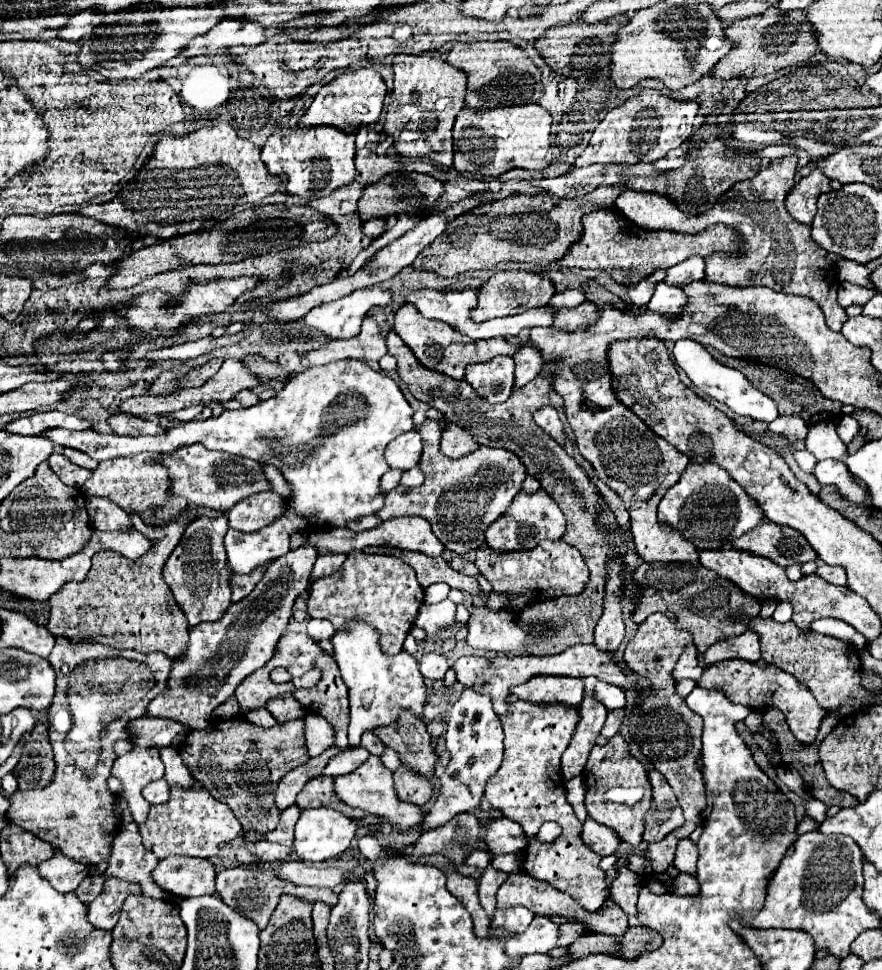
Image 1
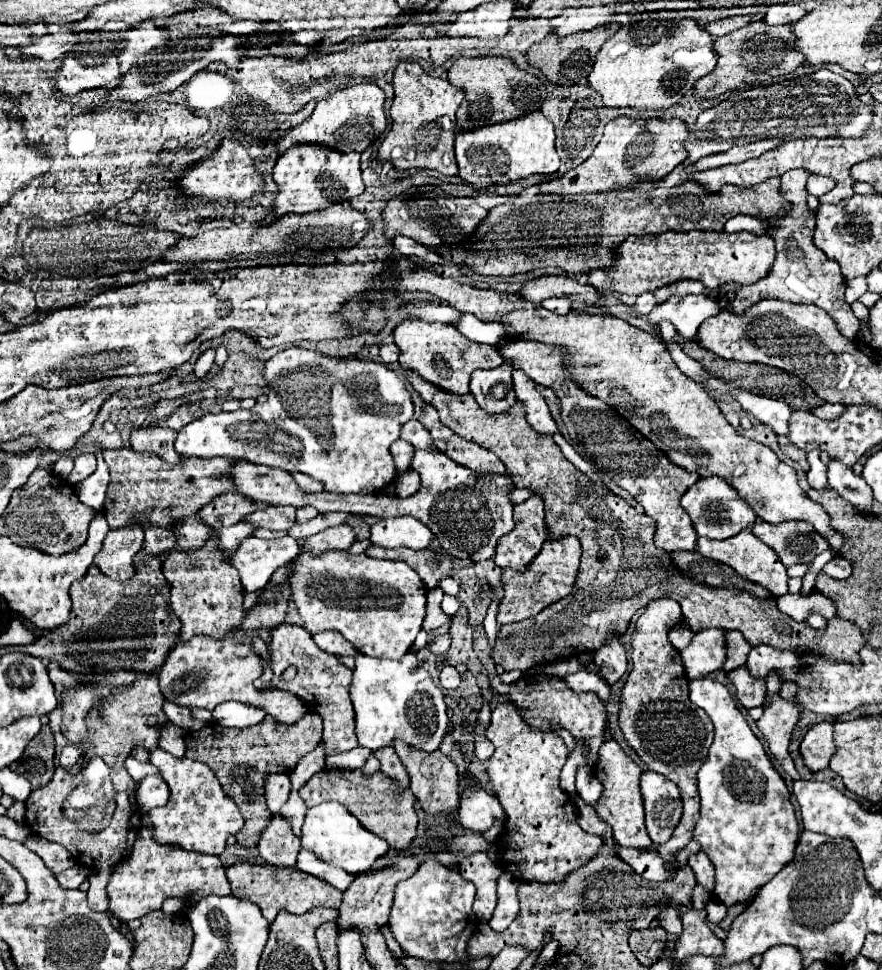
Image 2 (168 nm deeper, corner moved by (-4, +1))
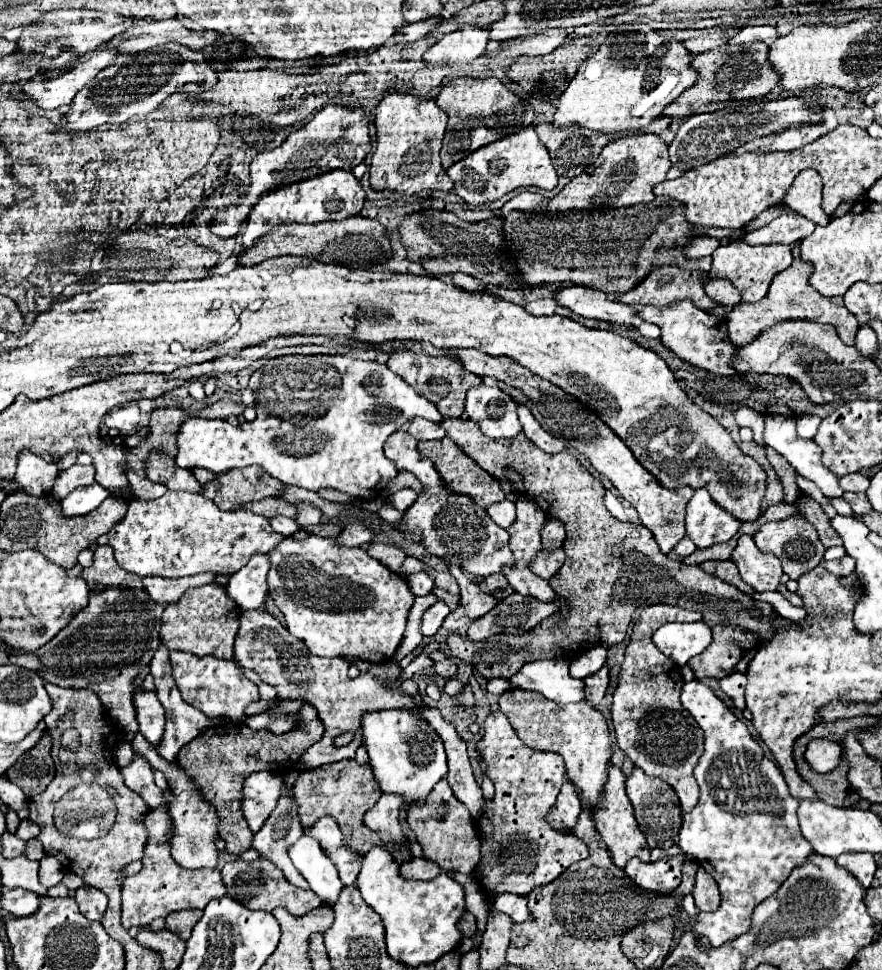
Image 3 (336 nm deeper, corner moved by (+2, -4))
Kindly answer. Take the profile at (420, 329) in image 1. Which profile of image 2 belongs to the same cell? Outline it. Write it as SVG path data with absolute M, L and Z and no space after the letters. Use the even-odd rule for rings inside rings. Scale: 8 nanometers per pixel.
M404 321L394 329L394 343L400 349L398 363L404 371L414 371L420 379L454 395L468 393L468 381L472 371L494 369L502 365L502 357L496 353L494 347L482 347L480 343L472 343L456 327L446 323Z

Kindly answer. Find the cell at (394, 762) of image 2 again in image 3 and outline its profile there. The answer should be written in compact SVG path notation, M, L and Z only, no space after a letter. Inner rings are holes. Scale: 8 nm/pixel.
M382 794L380 800L376 802L376 806L372 806L366 812L364 824L378 832L384 840L400 840L402 838L402 828L398 822L400 810L402 810L404 802L402 798L398 798L398 794Z

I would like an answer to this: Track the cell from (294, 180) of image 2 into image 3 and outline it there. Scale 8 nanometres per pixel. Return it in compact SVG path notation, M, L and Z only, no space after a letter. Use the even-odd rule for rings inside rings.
M330 170L330 174L320 174L300 182L278 186L270 194L262 194L258 206L254 206L254 210L250 212L246 232L242 234L242 248L250 248L256 238L270 232L276 224L314 224L322 220L344 220L348 216L356 216L360 214L364 200L366 194L360 182L348 170Z

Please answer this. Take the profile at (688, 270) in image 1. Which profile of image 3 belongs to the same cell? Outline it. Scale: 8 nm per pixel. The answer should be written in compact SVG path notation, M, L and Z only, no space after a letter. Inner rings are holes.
M682 300L682 302L676 302L674 306L664 306L664 308L642 306L638 316L646 322L658 324L662 330L662 342L672 352L676 352L682 360L686 360L692 366L698 366L702 370L710 370L714 374L734 374L734 368L730 366L732 354L734 354L734 344L728 338L728 330L716 328L722 320L702 312L690 300Z

